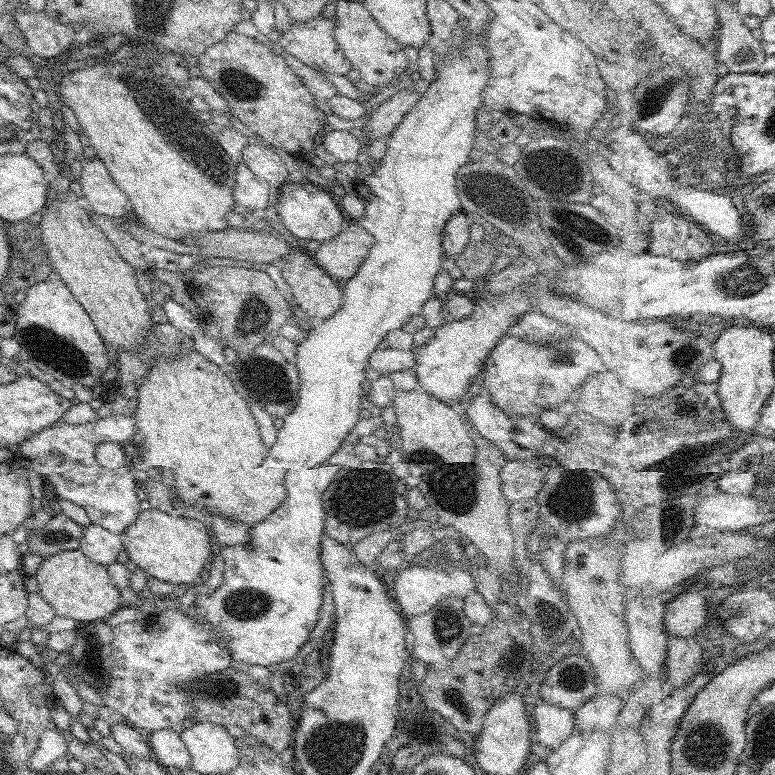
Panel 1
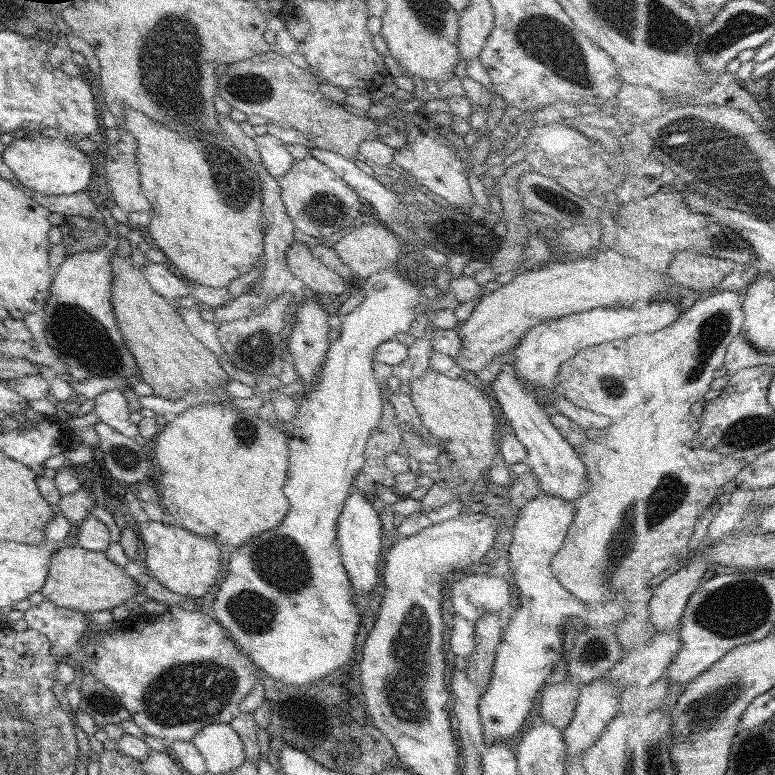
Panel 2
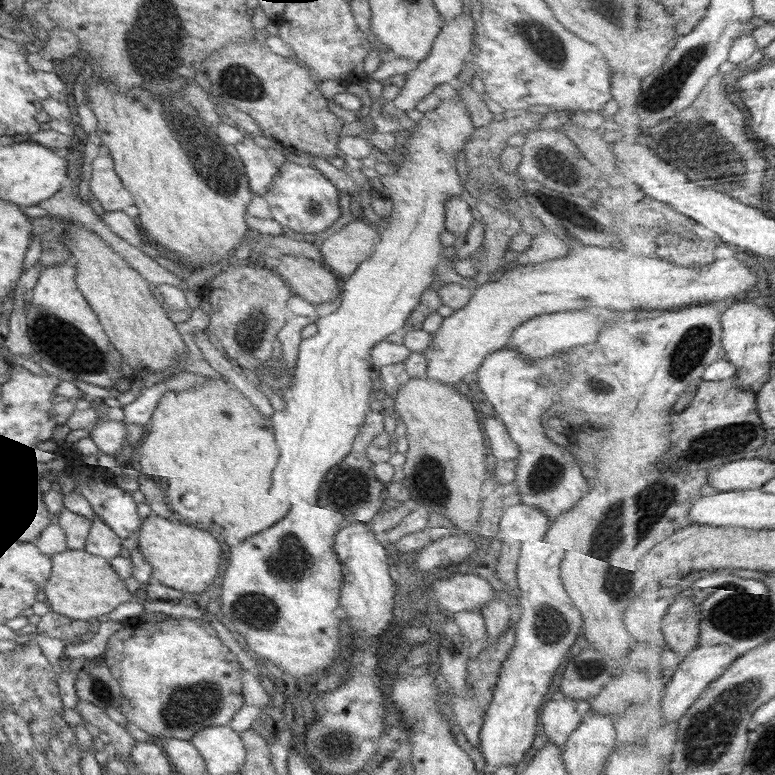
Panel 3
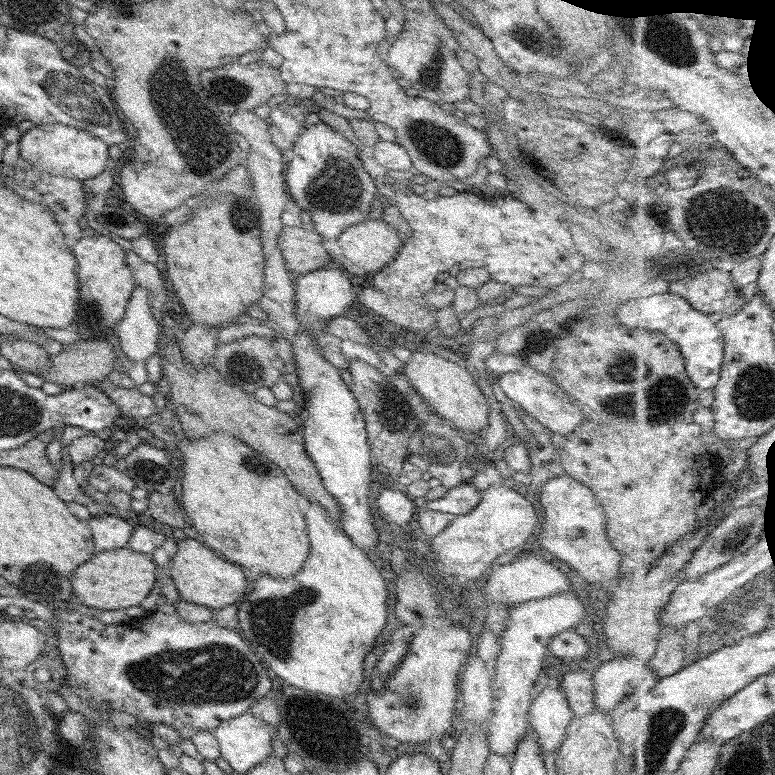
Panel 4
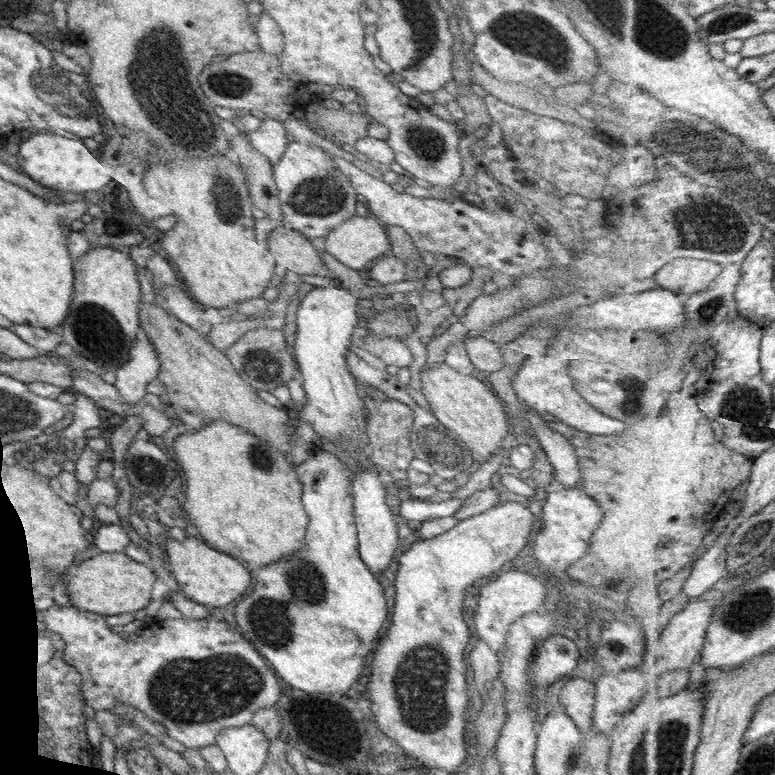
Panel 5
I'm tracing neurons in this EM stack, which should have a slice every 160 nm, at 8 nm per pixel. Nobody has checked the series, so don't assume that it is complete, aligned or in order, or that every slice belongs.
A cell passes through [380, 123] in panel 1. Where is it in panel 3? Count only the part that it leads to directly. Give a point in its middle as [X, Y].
[449, 50]

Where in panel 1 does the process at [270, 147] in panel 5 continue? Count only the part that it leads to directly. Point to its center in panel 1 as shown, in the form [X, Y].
[251, 192]

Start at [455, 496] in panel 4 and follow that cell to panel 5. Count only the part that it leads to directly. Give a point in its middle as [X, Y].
[410, 510]

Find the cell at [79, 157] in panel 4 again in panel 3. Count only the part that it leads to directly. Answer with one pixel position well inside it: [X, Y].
[23, 173]

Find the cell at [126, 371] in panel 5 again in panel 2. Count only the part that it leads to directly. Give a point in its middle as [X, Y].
[111, 407]

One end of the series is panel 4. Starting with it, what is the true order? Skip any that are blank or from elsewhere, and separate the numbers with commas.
4, 5, 2, 3, 1

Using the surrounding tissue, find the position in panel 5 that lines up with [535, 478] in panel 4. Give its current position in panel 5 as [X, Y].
[546, 483]

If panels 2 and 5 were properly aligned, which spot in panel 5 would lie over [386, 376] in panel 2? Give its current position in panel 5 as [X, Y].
[397, 381]

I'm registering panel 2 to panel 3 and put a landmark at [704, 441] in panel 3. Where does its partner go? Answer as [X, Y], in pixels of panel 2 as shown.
[716, 444]

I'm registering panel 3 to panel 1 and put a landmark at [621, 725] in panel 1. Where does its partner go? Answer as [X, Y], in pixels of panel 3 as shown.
[618, 728]

